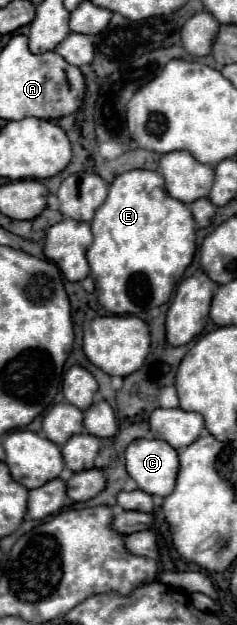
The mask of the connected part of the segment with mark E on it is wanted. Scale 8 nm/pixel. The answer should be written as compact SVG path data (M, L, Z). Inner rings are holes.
M132 169L118 175L110 183L106 203L96 211L90 225L94 233L94 243L86 253L90 263L90 277L96 281L96 295L100 305L116 315L138 315L166 303L196 253L194 217L190 217L190 209L182 201L168 195L164 177L158 171Z

